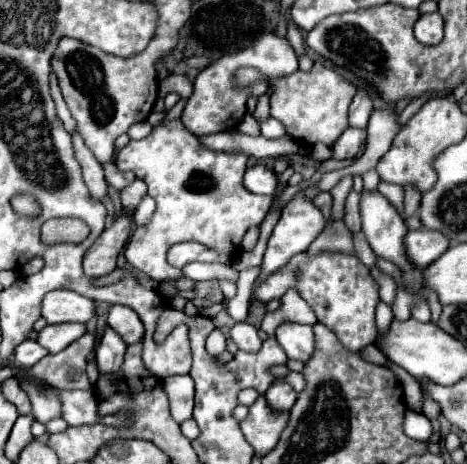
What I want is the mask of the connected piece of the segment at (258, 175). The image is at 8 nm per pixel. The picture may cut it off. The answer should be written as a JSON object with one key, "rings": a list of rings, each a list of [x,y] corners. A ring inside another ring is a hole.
{"rings":[[[255,164],[247,168],[243,184],[253,194],[273,194],[277,186],[277,174],[265,164]]]}

